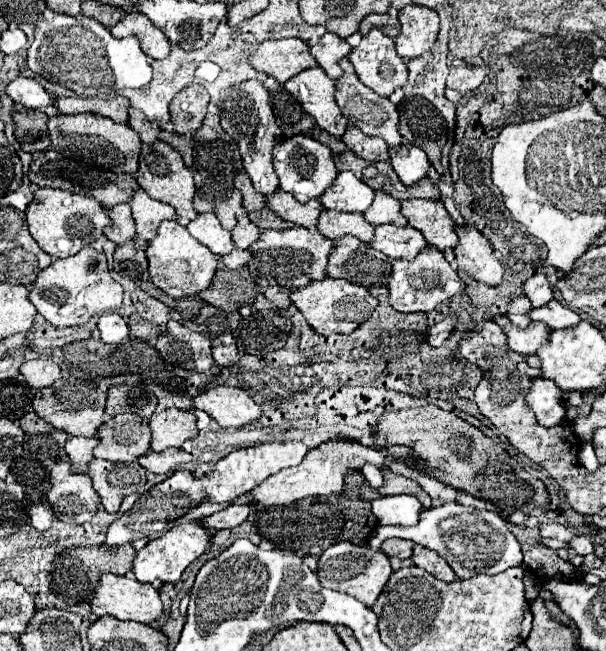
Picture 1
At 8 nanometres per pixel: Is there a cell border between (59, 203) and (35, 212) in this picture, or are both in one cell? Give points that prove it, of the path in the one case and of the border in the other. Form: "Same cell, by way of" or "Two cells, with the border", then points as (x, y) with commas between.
Same cell, by way of (47, 212)

